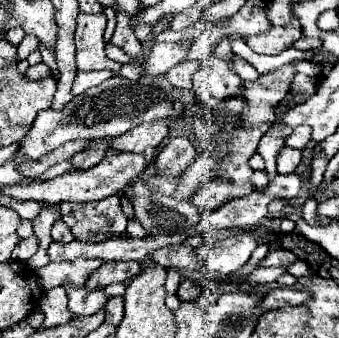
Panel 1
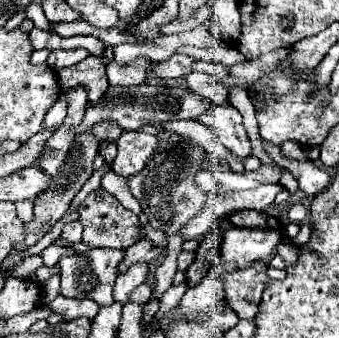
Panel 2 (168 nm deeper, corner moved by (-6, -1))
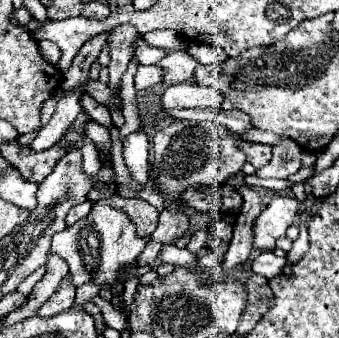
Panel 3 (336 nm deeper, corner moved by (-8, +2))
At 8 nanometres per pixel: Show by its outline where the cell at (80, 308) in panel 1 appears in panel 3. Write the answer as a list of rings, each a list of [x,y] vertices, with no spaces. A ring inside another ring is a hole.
[[[100,204],[100,208],[92,208],[92,212],[82,222],[76,222],[74,226],[68,226],[66,230],[52,236],[52,252],[68,262],[70,284],[74,288],[86,282],[112,288],[120,270],[126,264],[132,264],[140,256],[144,246],[146,240],[136,236],[136,228],[124,216],[124,212],[116,212],[106,204]]]

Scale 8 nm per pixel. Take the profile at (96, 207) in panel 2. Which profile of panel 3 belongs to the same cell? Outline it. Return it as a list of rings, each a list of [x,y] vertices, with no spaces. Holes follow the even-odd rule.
[[[110,196],[110,198],[104,198],[100,202],[116,208],[116,210],[122,210],[132,220],[132,224],[136,226],[136,234],[142,236],[142,238],[150,236],[154,232],[156,224],[158,224],[158,210],[144,200]]]

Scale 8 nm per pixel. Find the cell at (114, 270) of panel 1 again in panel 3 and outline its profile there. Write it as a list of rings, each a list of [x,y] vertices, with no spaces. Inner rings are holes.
[[[160,212],[158,228],[148,236],[148,240],[156,240],[160,244],[174,244],[182,238],[188,230],[188,214],[186,216],[172,216],[170,212]]]

